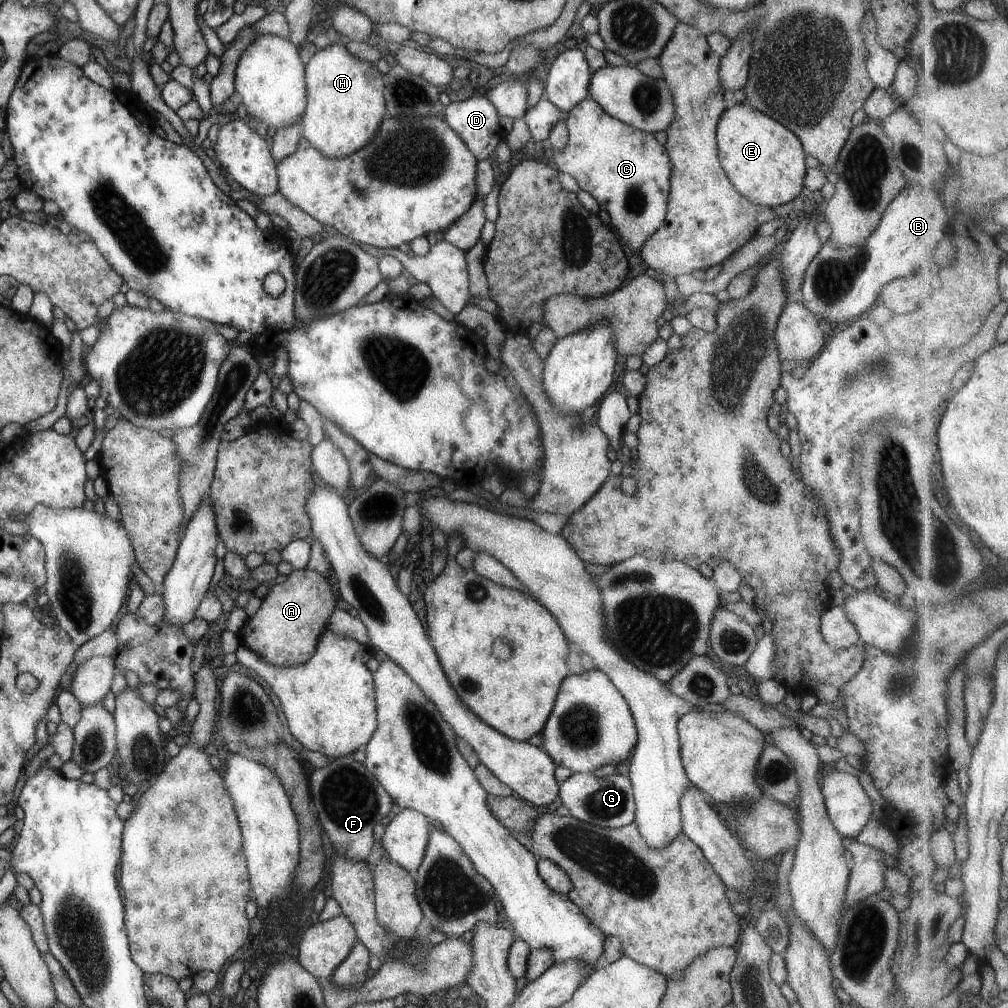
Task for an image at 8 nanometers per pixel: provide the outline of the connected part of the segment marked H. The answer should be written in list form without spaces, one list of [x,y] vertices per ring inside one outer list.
[[[342,43],[318,50],[306,65],[308,104],[302,114],[302,137],[326,158],[344,158],[366,146],[387,116],[387,79],[374,63],[354,58]]]

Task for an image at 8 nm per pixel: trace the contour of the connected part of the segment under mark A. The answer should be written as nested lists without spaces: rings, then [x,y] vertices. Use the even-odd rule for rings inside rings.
[[[308,568],[294,569],[286,576],[282,584],[276,584],[268,590],[268,594],[262,599],[260,609],[246,620],[246,624],[240,628],[239,642],[241,646],[250,648],[260,658],[264,658],[272,666],[296,666],[306,662],[314,655],[316,644],[320,640],[320,634],[328,630],[328,618],[337,609],[337,598],[334,596],[326,578],[318,572],[312,572]]]

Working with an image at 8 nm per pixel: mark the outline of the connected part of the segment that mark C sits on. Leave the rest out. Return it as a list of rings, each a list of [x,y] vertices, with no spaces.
[[[592,98],[582,100],[568,112],[568,144],[562,150],[554,150],[554,162],[559,171],[574,177],[581,191],[588,192],[598,202],[601,210],[606,210],[610,222],[623,246],[628,246],[633,253],[640,255],[640,250],[664,222],[670,192],[670,176],[672,162],[666,148],[656,140],[655,136],[608,116]]]

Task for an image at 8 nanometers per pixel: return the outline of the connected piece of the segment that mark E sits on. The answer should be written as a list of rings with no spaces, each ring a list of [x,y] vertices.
[[[738,102],[722,112],[716,141],[722,169],[732,180],[734,188],[750,202],[776,209],[801,194],[808,172],[807,155],[800,138],[780,122],[752,108],[747,102]]]

